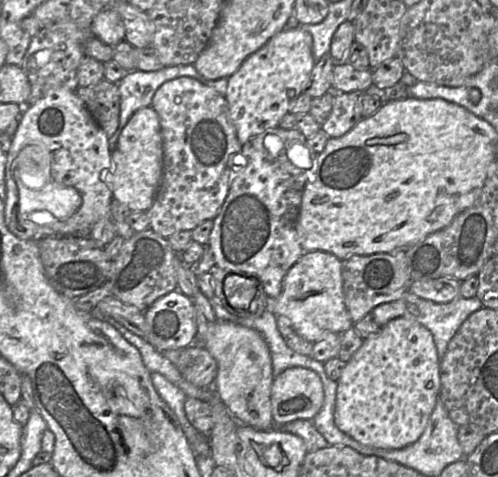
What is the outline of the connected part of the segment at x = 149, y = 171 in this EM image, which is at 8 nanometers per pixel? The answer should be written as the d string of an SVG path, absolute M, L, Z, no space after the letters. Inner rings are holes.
M152 107L140 109L131 117L122 130L116 148L112 152L111 166L105 178L108 179L114 199L125 204L132 212L147 212L153 205L161 184L163 172L163 138L160 118Z

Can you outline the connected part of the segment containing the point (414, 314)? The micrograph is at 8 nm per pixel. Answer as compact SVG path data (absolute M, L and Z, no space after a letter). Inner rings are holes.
M406 291L398 300L380 304L373 308L371 313L375 322L380 327L397 317L406 317L416 320L422 324L432 333L434 343L437 348L437 355L441 361L447 350L449 341L455 335L462 323L468 318L469 315L482 307L482 302L476 296L471 298L463 298L458 295L448 303L435 303L431 300L420 298L413 293Z

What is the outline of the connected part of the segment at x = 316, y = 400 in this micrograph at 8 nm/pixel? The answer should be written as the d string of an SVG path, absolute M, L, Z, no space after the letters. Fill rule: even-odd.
M292 367L273 380L271 409L276 426L284 426L299 419L312 421L323 402L323 383L313 370Z

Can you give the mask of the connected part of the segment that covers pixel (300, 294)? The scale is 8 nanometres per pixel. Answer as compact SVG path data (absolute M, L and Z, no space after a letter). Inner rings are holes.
M325 251L304 253L285 275L281 294L276 299L268 296L267 308L276 316L286 316L295 332L311 343L327 334L344 333L354 323L345 305L342 260Z

